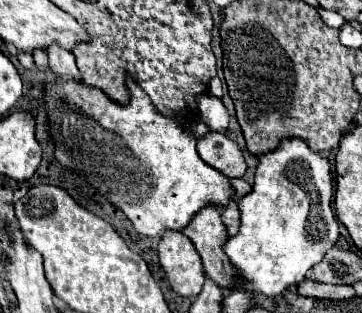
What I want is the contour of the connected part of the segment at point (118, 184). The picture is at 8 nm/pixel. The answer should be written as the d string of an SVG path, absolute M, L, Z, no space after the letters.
M56 80L56 84L48 84L48 86L46 86L44 102L46 102L48 120L50 120L50 136L52 136L54 146L56 146L56 160L58 160L62 166L66 166L66 168L74 170L76 174L80 174L80 176L82 176L88 184L92 184L102 196L106 196L114 206L118 206L118 208L128 216L128 220L134 224L134 230L136 230L138 234L142 234L142 236L162 236L166 230L184 230L184 228L190 224L190 220L192 220L202 208L206 208L206 206L224 208L230 200L234 200L234 198L236 198L236 192L234 192L234 188L230 186L230 180L228 180L224 174L220 174L218 170L214 170L214 168L210 168L208 164L204 164L204 160L198 156L198 152L196 152L196 138L194 138L188 130L184 130L178 122L174 122L174 120L170 120L170 118L166 118L166 116L162 116L162 114L158 114L158 110L154 110L154 104L150 102L150 98L142 92L142 88L140 88L134 80L128 82L128 88L130 88L130 92L132 92L130 102L128 102L126 106L118 106L116 102L112 102L110 98L106 98L106 94L104 94L102 90L90 88L90 86L86 86L84 82L74 82L74 80L60 82L60 80Z

